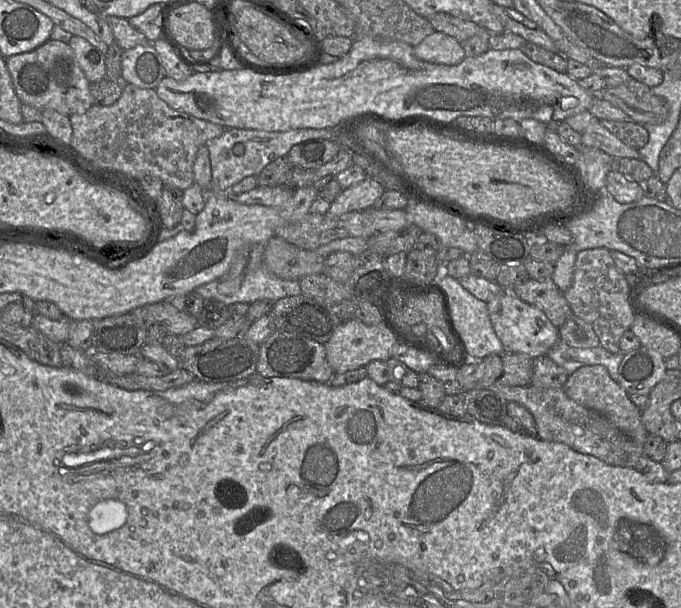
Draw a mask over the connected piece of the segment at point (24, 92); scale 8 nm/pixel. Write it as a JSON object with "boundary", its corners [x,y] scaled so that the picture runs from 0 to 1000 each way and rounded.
{"boundary":[[[72,64],[44,86],[7,95],[7,102],[22,153],[32,171],[56,181],[78,179],[101,192],[125,186],[138,173],[132,135],[125,127],[101,72]]]}

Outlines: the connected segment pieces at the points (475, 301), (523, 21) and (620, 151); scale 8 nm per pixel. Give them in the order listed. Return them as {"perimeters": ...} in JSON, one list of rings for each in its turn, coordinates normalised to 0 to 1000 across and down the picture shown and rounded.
{"perimeters":[[[[649,447],[639,467],[648,470],[656,484],[661,516],[668,539],[677,551],[690,592],[708,592],[714,586],[733,582],[742,577],[730,554],[718,520],[715,498],[695,487],[675,464]]],[[[724,5],[722,20],[731,28],[742,51],[759,56],[772,67],[794,76],[805,84],[821,87],[812,66],[786,36],[771,28],[756,13]]],[[[856,183],[831,194],[830,201],[853,222],[855,240],[880,245],[902,262],[938,262],[938,247],[931,245],[891,214],[878,194]]]]}

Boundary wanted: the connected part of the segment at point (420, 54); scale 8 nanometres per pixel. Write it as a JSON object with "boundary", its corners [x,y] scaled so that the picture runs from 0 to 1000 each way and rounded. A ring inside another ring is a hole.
{"boundary":[[[637,51],[615,74],[609,76],[608,90],[623,102],[659,109],[677,104],[684,94],[677,69],[643,51]]]}

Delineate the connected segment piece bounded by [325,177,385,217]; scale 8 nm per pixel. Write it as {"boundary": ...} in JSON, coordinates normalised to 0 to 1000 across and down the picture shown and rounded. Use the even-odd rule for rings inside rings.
{"boundary":[[[539,291],[535,298],[502,313],[477,354],[495,357],[511,349],[543,344],[564,316],[564,308],[555,298]]]}

